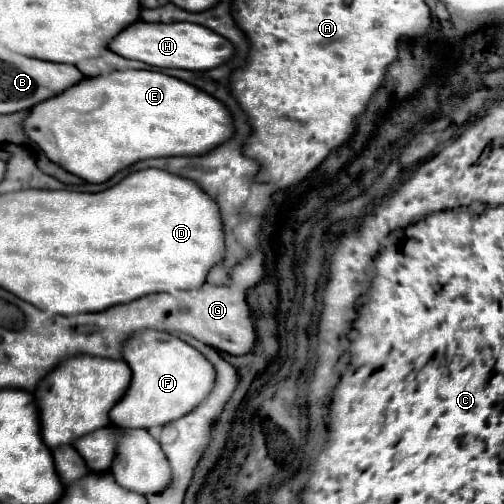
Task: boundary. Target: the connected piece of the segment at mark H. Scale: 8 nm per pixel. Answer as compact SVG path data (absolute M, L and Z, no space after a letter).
M137 20L125 30L121 30L109 42L109 48L123 58L139 60L155 68L183 68L183 70L211 70L211 68L221 66L233 56L233 46L231 42L227 42L227 38L193 22L153 24L153 22Z

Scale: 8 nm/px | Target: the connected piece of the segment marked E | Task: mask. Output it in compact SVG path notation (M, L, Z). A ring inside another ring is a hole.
M115 70L101 76L83 78L63 94L35 104L23 120L23 132L53 164L87 182L105 182L115 172L145 158L203 154L203 150L211 150L215 142L231 138L235 128L229 110L219 100L213 100L207 92L183 80L155 70Z

